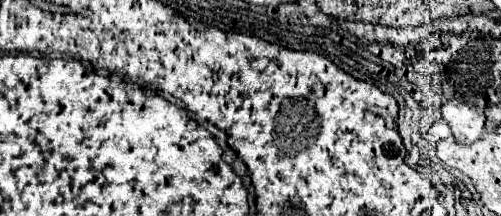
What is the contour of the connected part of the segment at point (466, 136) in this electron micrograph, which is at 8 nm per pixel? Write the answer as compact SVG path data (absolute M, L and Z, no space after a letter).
M451 99L441 109L443 119L451 125L455 141L459 145L475 143L485 129L485 115L459 99Z

